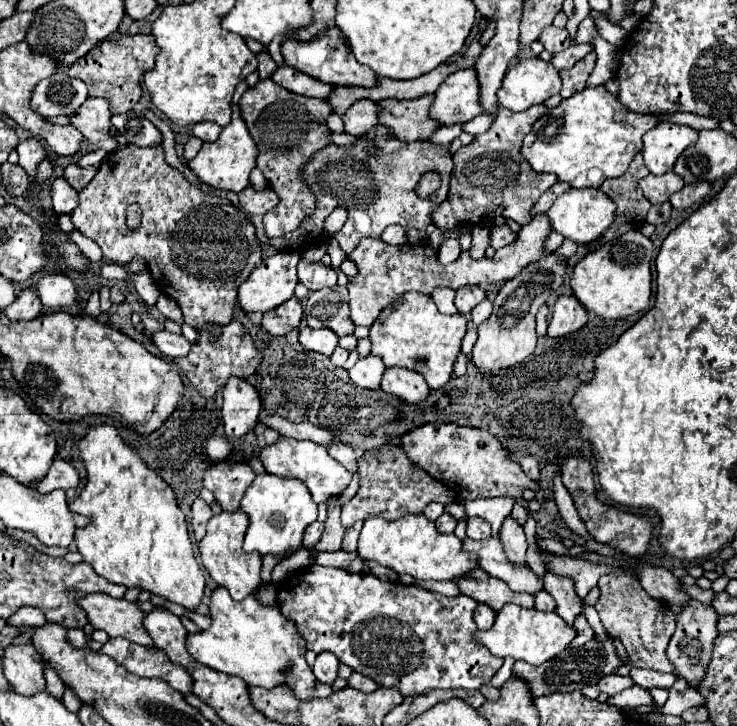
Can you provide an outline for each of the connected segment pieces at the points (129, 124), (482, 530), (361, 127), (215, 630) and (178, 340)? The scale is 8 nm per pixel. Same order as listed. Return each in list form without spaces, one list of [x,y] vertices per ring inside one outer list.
[[[116,114],[114,126],[124,134],[124,138],[136,146],[154,146],[162,142],[160,130],[144,116],[132,116],[132,114]]]
[[[468,518],[468,530],[466,530],[466,536],[472,538],[472,540],[484,540],[484,538],[490,538],[490,524],[484,520],[484,518]]]
[[[358,100],[356,104],[350,106],[350,110],[342,116],[344,120],[344,132],[362,136],[374,126],[378,126],[380,118],[380,108],[372,100]]]
[[[262,580],[260,586],[240,602],[232,600],[228,590],[218,586],[210,598],[212,626],[208,630],[188,634],[186,648],[200,664],[240,676],[248,686],[274,688],[286,684],[296,692],[298,698],[310,700],[316,678],[304,660],[306,640],[296,630],[296,624],[280,614],[278,606],[266,606],[258,600],[258,592],[268,584],[270,582]]]
[[[158,330],[152,334],[154,346],[168,358],[186,356],[186,338],[182,334],[172,334],[168,330]]]

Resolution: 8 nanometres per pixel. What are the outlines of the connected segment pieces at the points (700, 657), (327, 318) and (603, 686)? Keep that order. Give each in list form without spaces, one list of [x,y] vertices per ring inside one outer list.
[[[692,600],[686,608],[682,608],[682,612],[676,618],[676,632],[668,644],[668,658],[674,664],[674,672],[684,678],[692,688],[698,690],[698,684],[704,682],[706,678],[706,668],[708,662],[712,658],[712,644],[714,638],[718,636],[718,614],[714,612],[712,606],[706,606],[702,602]]]
[[[340,284],[310,292],[308,302],[304,306],[306,324],[310,328],[330,328],[338,336],[354,332],[348,302],[350,302],[348,290],[346,286]]]
[[[608,674],[608,676],[604,676],[600,682],[598,682],[598,690],[600,692],[606,692],[608,696],[612,696],[612,694],[618,694],[618,692],[622,692],[624,688],[628,688],[628,686],[632,686],[634,682],[630,680],[630,678],[624,678],[624,676],[620,676],[620,674]]]

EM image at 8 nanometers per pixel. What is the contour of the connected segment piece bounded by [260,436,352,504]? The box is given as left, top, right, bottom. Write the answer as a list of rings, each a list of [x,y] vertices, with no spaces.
[[[280,436],[274,444],[262,448],[260,462],[264,464],[266,472],[278,474],[278,476],[298,476],[300,480],[304,480],[304,484],[308,484],[308,490],[312,492],[312,498],[316,500],[316,504],[326,502],[330,496],[342,494],[344,488],[352,480],[352,474],[348,474],[342,464],[332,460],[324,446],[320,446],[316,442],[308,442],[308,440]]]

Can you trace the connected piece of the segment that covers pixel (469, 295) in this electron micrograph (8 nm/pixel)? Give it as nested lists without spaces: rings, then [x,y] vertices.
[[[462,286],[456,290],[456,308],[460,314],[470,314],[470,310],[486,298],[486,292],[480,286]]]

